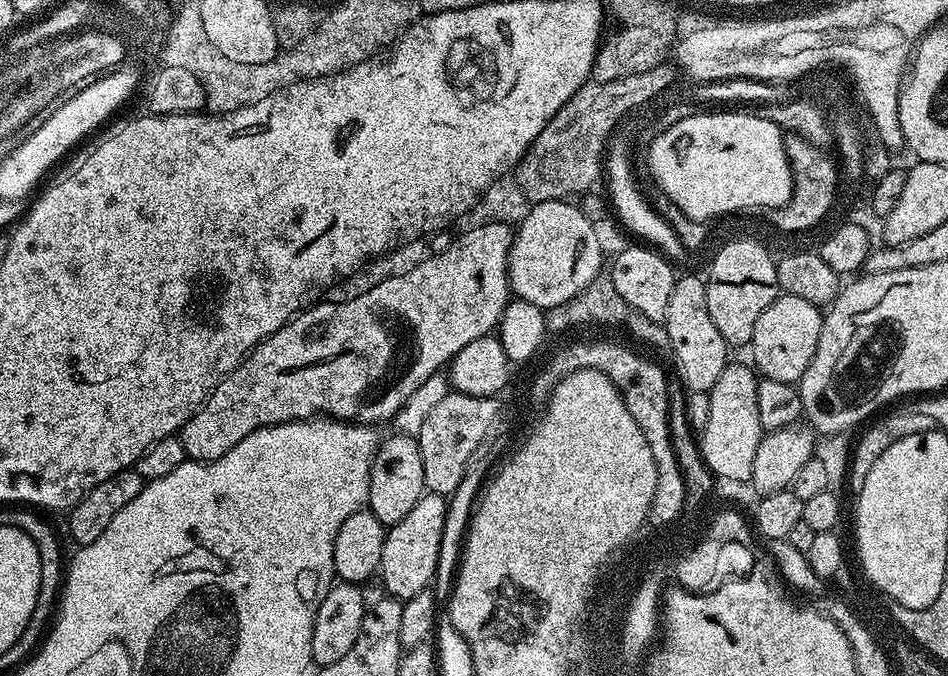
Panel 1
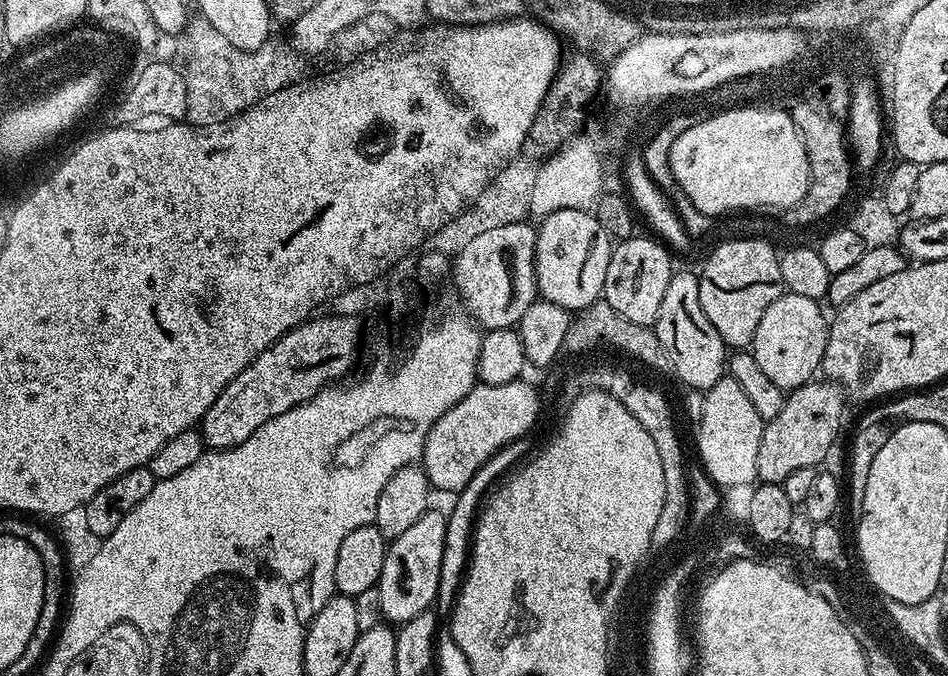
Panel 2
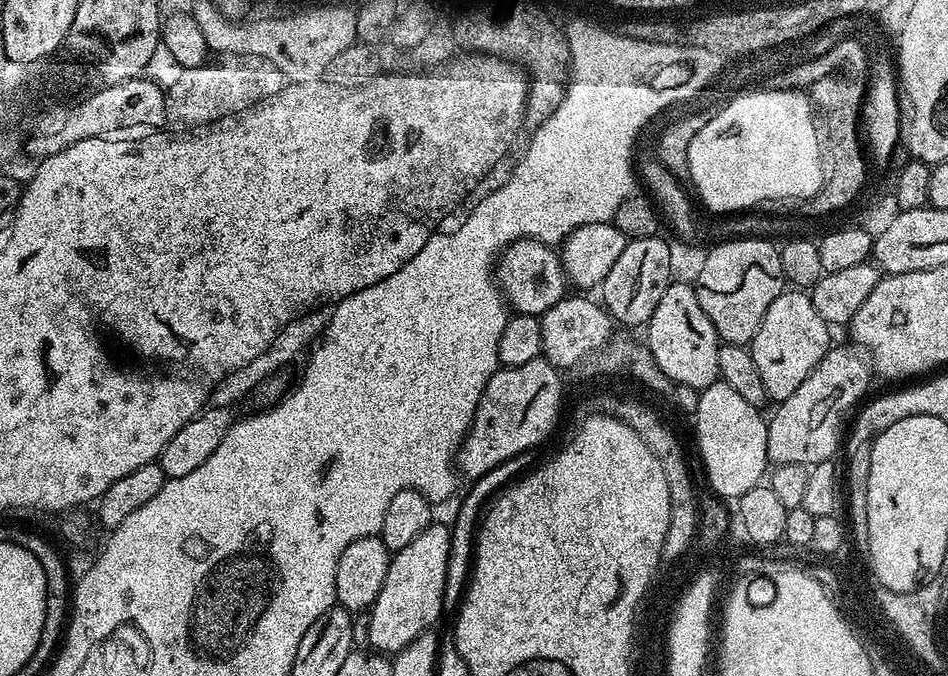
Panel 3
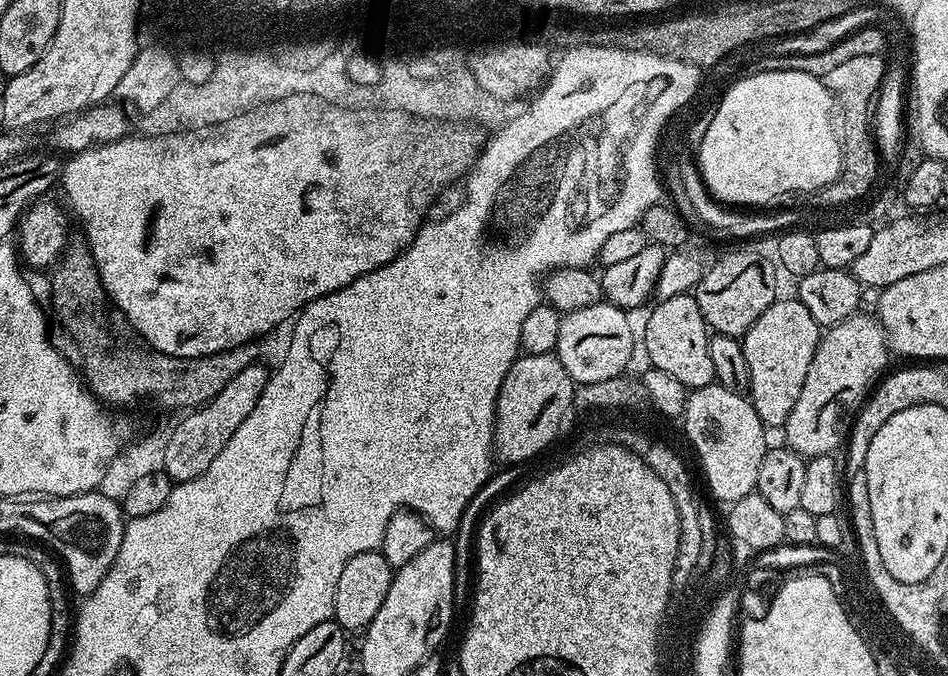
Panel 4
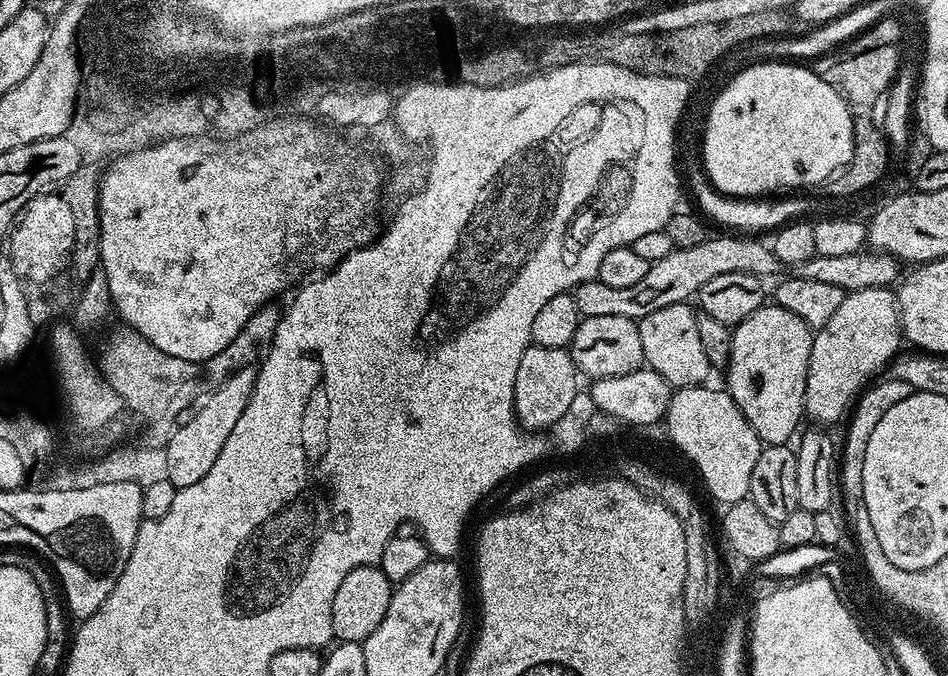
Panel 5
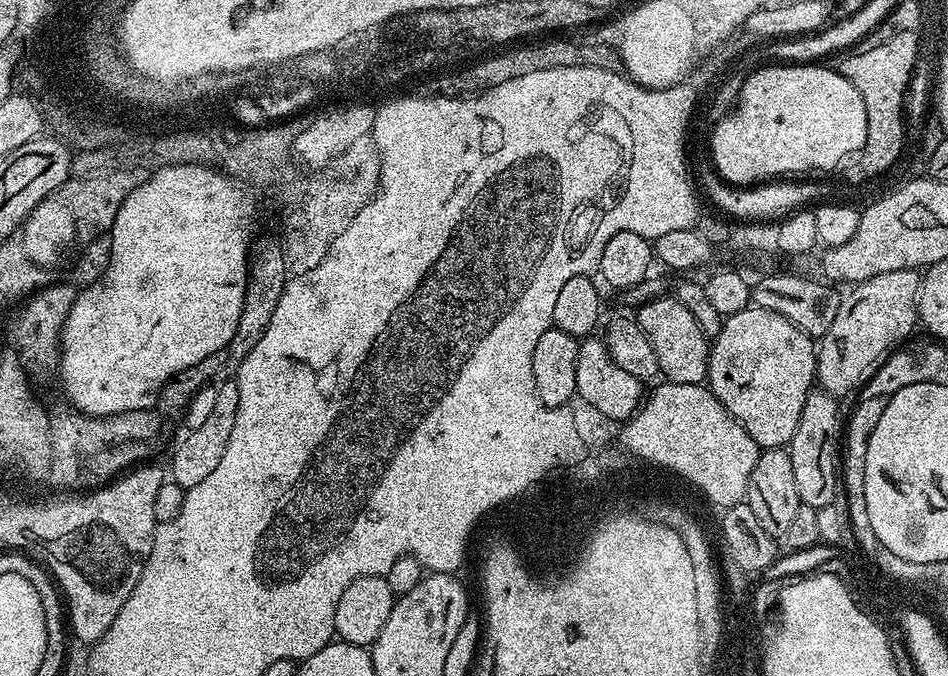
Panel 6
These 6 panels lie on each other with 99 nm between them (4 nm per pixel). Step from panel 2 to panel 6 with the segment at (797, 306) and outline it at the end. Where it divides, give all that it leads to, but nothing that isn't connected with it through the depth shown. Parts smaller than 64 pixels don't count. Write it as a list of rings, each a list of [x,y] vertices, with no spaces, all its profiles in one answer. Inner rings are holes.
[[[749,306],[724,317],[722,330],[708,349],[706,384],[761,450],[783,448],[791,445],[794,430],[798,430],[798,418],[802,418],[802,406],[806,406],[806,398],[814,390],[816,350],[813,337],[794,326],[794,322],[782,318],[782,314]]]

